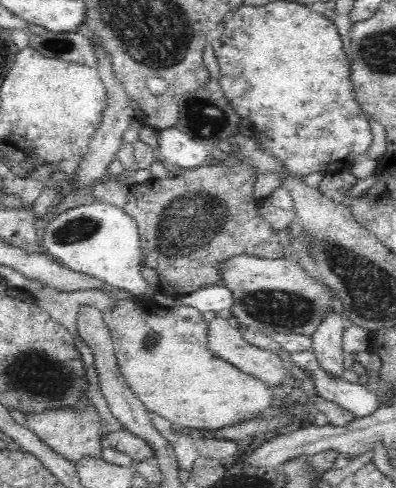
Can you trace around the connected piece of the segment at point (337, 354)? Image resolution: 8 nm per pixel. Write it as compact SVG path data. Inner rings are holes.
M342 309L324 320L323 324L311 334L312 346L318 359L320 369L330 377L342 376L344 372L343 332L346 322L340 315Z

